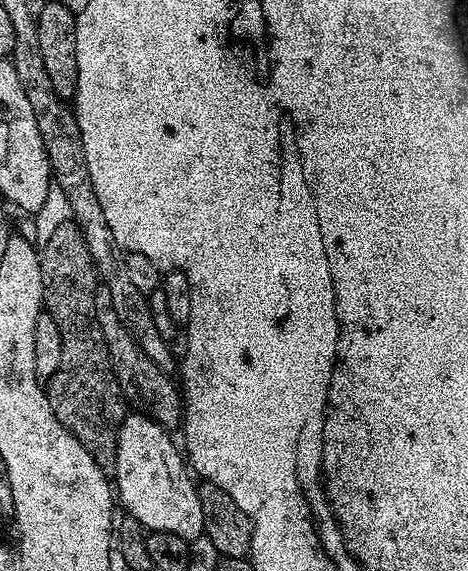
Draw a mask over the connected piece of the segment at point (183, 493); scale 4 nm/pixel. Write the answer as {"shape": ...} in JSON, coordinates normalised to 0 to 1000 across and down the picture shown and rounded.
{"shape":[[[274,725],[252,755],[239,841],[259,888],[321,932],[357,932],[408,947],[436,932],[417,835],[361,755],[301,725]]]}

